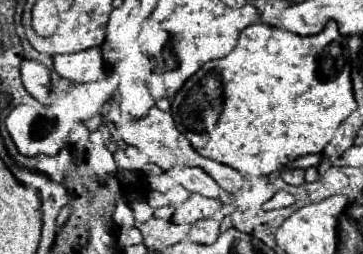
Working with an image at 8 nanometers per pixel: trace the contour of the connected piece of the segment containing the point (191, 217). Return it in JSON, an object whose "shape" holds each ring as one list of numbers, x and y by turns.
{"shape":[[191,195,185,203,173,207,171,213,171,223,175,225,183,225,183,223,195,223,207,217,213,217,217,213,217,205,209,205,207,197,201,195]]}

